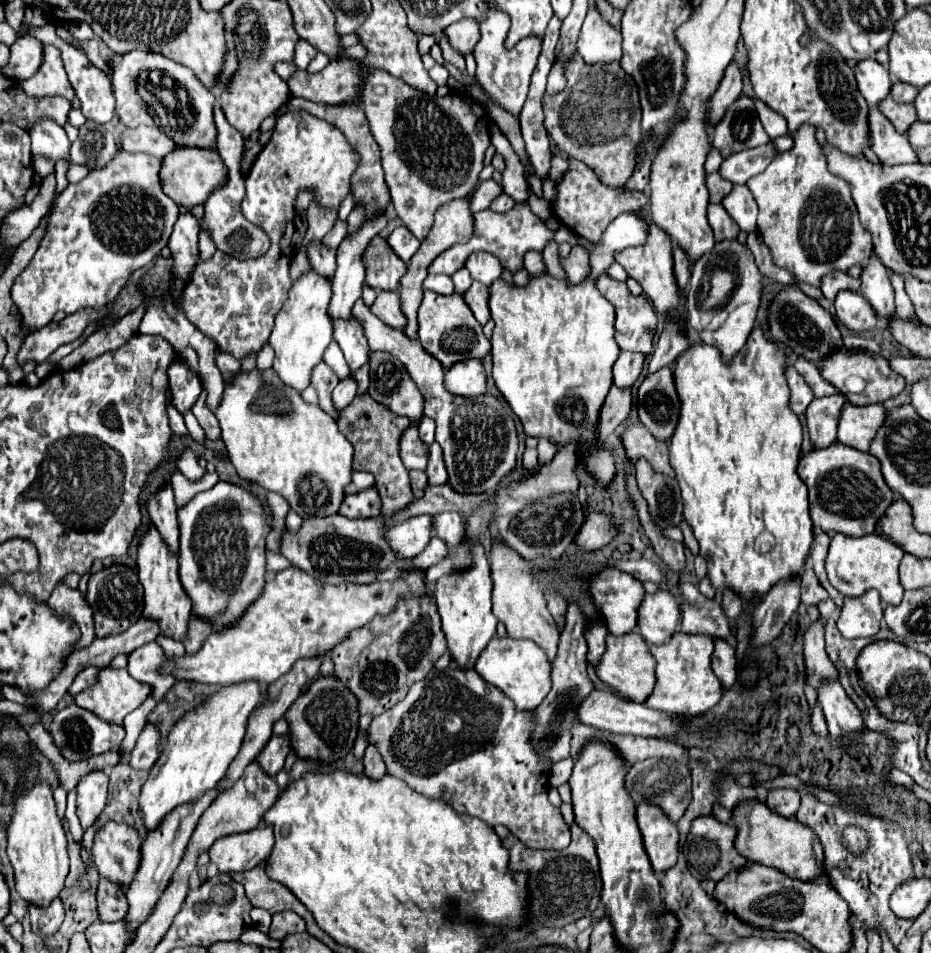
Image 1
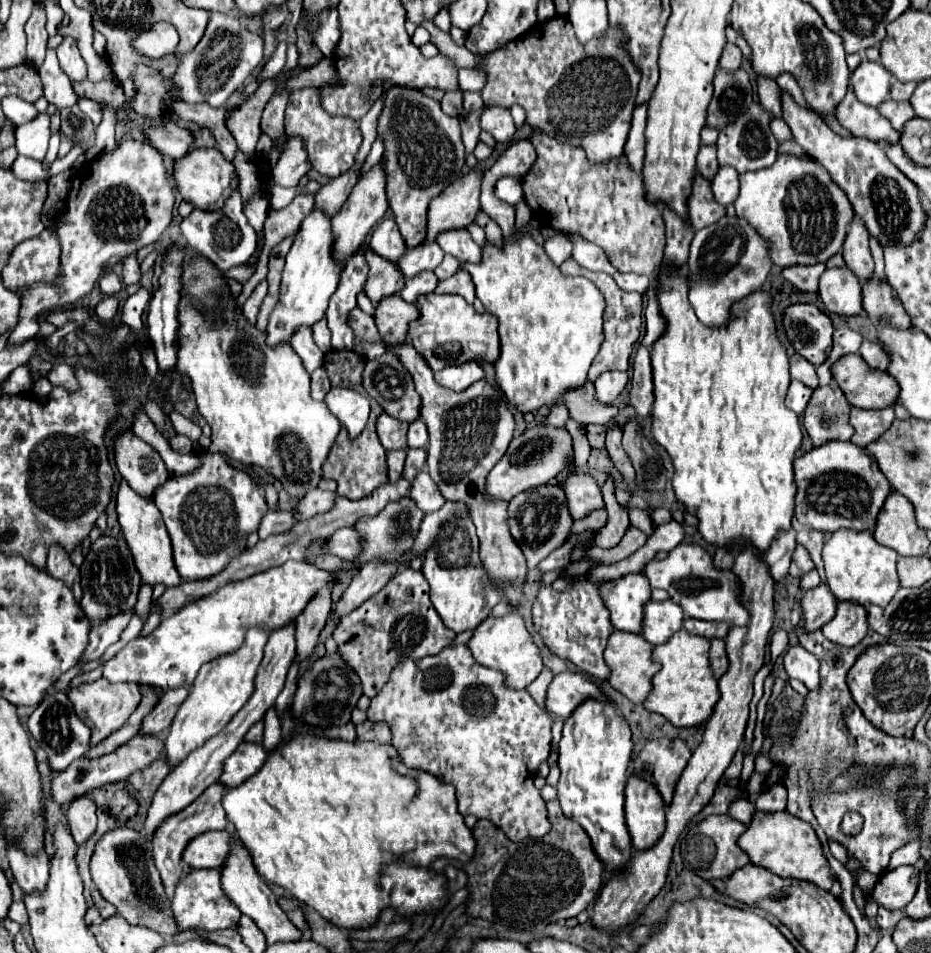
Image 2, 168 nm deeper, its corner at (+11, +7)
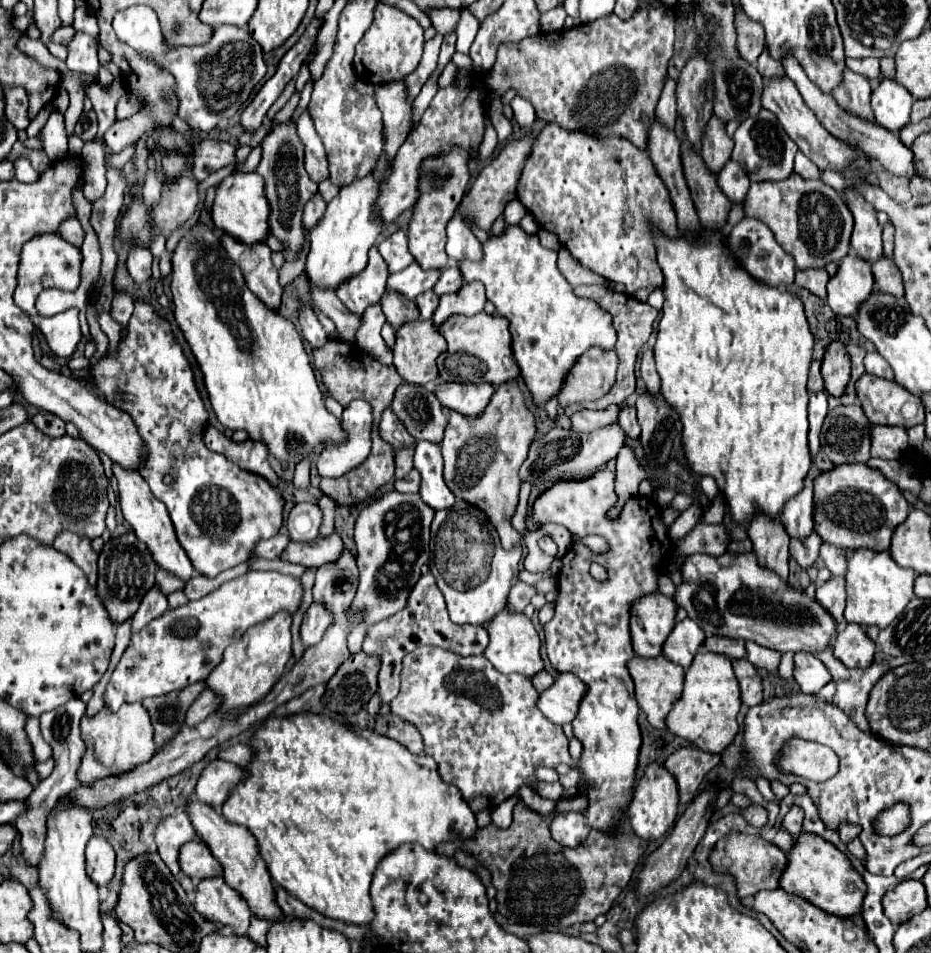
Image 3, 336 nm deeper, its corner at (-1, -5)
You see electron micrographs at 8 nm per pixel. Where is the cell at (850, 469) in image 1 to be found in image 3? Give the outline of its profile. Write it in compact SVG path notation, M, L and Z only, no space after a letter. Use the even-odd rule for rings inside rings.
M866 463L836 465L814 479L814 531L824 543L840 549L866 547L872 551L888 551L892 531L906 515L908 503L900 489Z

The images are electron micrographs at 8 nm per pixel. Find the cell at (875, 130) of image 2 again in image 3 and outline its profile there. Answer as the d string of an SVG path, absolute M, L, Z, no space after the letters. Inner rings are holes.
M846 69L846 81L840 85L840 89L834 89L834 99L844 111L854 113L856 117L862 117L866 121L874 121L870 109L870 93L872 93L870 81Z

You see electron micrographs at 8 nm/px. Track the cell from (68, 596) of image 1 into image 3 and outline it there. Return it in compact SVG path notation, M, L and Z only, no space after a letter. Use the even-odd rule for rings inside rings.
M60 533L56 537L56 541L54 541L54 549L64 553L66 557L70 557L86 573L88 583L92 587L96 585L96 573L98 573L96 561L98 561L98 555L92 551L90 541L86 541L84 537L78 537L74 533Z

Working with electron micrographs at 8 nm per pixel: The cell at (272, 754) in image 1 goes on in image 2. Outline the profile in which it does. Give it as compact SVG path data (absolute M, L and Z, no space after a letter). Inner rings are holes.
M240 743L236 751L224 761L224 771L218 777L218 783L226 789L240 785L250 775L254 775L260 765L266 761L266 749L256 743Z

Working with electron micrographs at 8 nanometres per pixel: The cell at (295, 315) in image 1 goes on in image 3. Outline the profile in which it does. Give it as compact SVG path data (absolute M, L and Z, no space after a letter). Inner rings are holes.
M372 175L354 181L340 189L340 193L328 203L324 217L310 231L310 251L306 257L306 269L310 285L318 289L338 289L344 281L352 279L360 271L364 271L368 263L368 251L376 243L382 229L378 229L378 221L374 221L374 201L378 197L378 181Z

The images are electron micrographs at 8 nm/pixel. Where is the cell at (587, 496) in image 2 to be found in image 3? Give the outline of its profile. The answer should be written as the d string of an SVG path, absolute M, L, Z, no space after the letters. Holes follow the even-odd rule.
M600 469L596 475L582 479L582 481L562 481L558 485L552 485L546 489L534 503L534 523L560 523L564 525L572 535L586 537L586 535L600 535L608 541L610 549L604 553L594 553L586 545L572 545L572 549L564 555L562 571L558 575L558 601L556 601L556 613L554 617L544 625L546 633L546 647L548 647L548 659L554 665L558 673L574 673L580 677L586 685L586 697L582 699L578 717L572 721L574 737L582 743L584 751L580 757L580 795L588 799L588 805L580 813L558 813L550 825L552 837L560 845L576 847L586 839L590 829L598 829L602 833L614 833L622 823L622 815L626 813L630 805L630 797L634 793L636 783L636 769L638 769L638 755L640 755L640 727L638 727L638 703L634 699L634 683L628 675L626 663L634 657L632 639L630 639L630 627L628 627L628 609L630 601L636 597L642 597L646 593L656 591L656 575L660 573L662 563L672 555L672 541L668 539L668 527L660 519L658 507L648 497L632 497L622 507L622 513L616 519L608 517L608 511L616 505L618 497L614 493L614 473L608 469ZM596 561L608 571L606 581L598 581L590 575L590 563Z

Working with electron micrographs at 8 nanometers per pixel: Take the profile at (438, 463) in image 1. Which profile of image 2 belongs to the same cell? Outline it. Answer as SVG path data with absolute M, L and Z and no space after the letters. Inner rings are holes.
M408 449L408 457L406 457L406 463L404 463L404 473L402 477L404 479L414 479L416 473L424 467L426 463L426 451L424 449Z

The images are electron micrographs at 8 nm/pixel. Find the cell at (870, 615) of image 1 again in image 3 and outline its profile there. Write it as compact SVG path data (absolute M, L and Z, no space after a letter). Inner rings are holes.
M846 623L844 629L838 631L838 635L832 641L834 657L838 657L848 667L868 667L874 659L876 645L866 635L866 631L860 625Z

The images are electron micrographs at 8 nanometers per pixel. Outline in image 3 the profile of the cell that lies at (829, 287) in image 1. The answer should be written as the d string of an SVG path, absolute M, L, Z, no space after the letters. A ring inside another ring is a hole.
M806 269L798 271L798 287L808 289L810 293L818 295L820 299L826 299L826 283L830 275L826 269Z

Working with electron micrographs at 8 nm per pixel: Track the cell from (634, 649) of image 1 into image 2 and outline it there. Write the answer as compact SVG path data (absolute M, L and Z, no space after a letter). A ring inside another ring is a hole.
M614 631L610 635L608 647L604 651L604 661L612 669L610 685L616 691L620 691L622 695L626 695L636 705L642 705L646 701L648 693L652 691L652 677L654 677L654 673L658 673L658 667L660 667L656 661L652 661L652 651L654 651L654 647L650 643L646 643L642 635L626 633L626 631Z

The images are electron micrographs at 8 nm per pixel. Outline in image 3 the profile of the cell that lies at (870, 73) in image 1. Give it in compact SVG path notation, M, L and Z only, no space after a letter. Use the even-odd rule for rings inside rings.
M880 79L880 83L872 91L870 105L876 121L894 133L910 123L912 97L908 89L898 85L894 79Z

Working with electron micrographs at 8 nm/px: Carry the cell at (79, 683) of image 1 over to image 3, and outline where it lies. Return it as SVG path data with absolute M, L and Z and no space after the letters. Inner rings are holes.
M156 587L150 589L150 593L146 593L146 597L142 599L142 605L140 605L138 613L132 617L132 633L138 633L150 621L162 617L166 611L168 611L166 595L162 595Z

